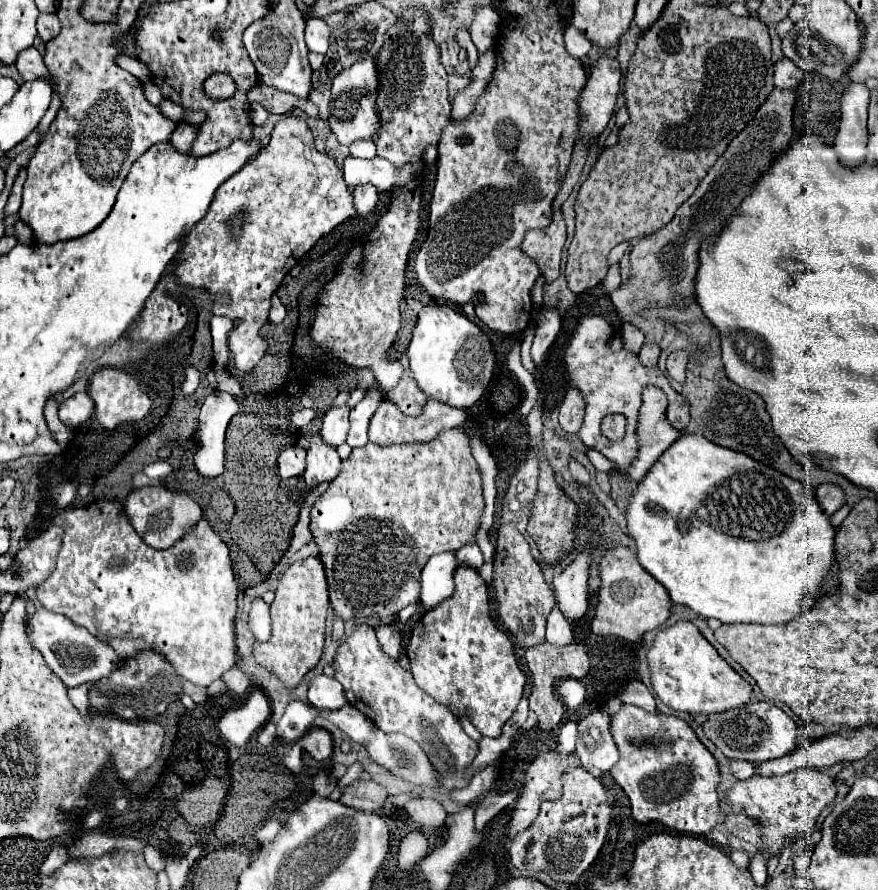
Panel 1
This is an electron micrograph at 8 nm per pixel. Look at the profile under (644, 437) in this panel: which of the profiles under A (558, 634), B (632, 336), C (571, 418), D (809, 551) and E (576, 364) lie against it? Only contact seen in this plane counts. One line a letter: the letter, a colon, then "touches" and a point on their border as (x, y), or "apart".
A: apart
B: apart
C: apart
D: touches (658, 457)
E: touches (638, 415)

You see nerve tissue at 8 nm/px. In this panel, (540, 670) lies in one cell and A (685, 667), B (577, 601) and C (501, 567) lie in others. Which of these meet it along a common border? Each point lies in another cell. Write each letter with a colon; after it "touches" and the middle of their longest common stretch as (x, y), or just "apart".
A: apart
B: apart
C: touches (535, 646)

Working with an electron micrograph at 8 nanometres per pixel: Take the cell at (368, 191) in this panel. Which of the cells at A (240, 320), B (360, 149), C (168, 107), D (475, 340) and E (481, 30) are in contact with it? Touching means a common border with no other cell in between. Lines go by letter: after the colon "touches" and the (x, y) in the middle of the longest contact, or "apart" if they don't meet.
A: touches (353, 201)
B: apart
C: apart
D: apart
E: apart

